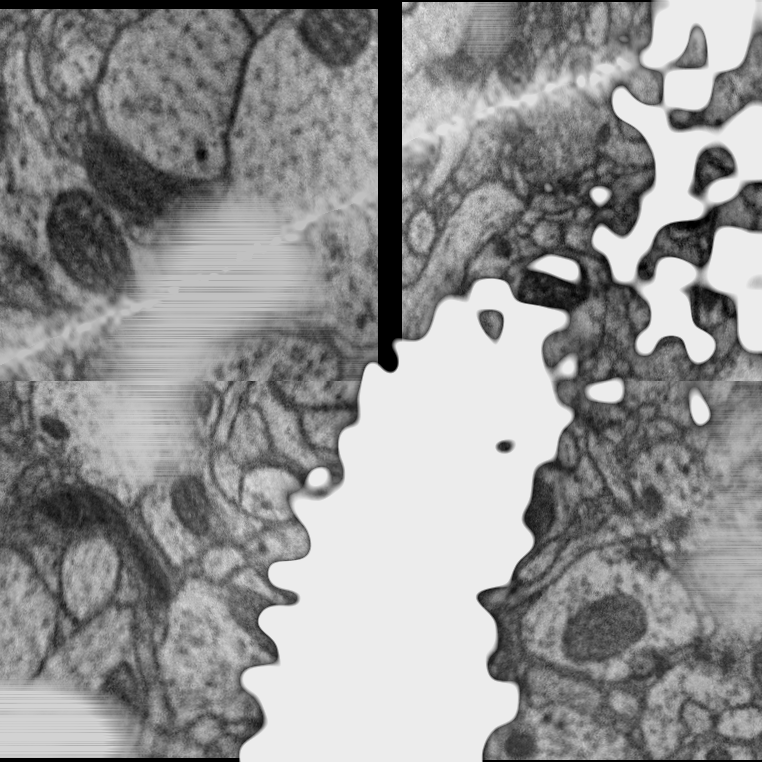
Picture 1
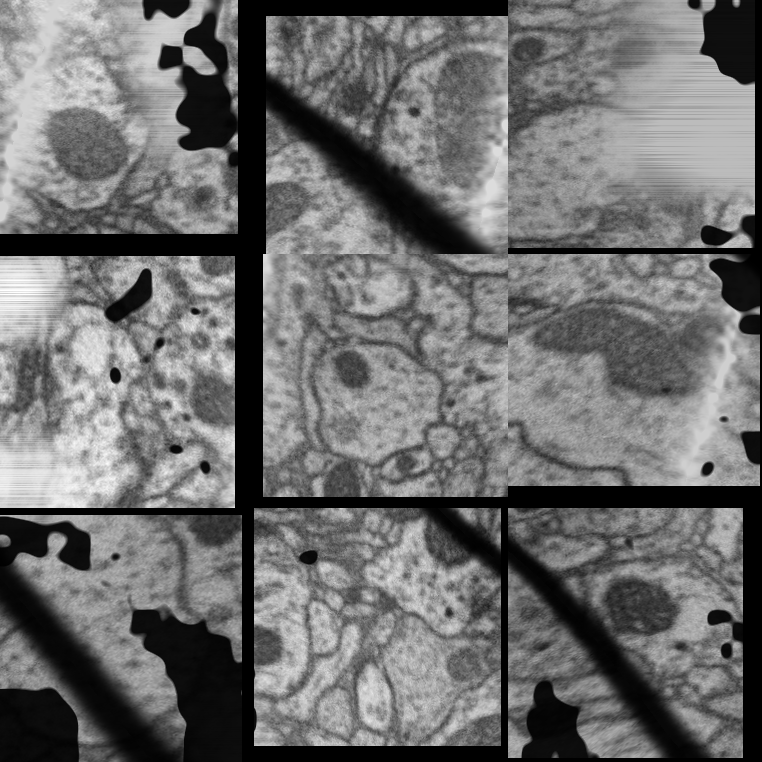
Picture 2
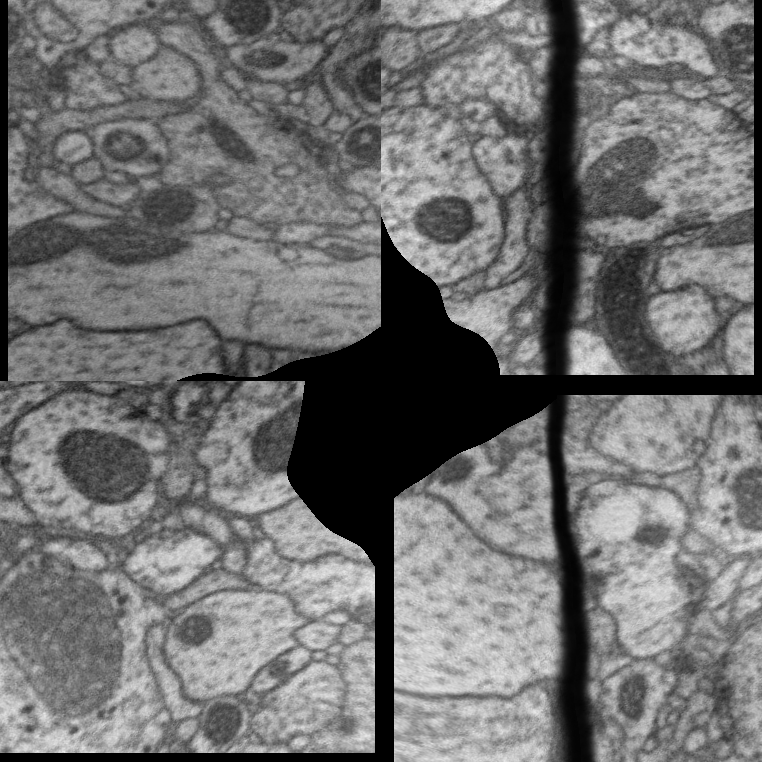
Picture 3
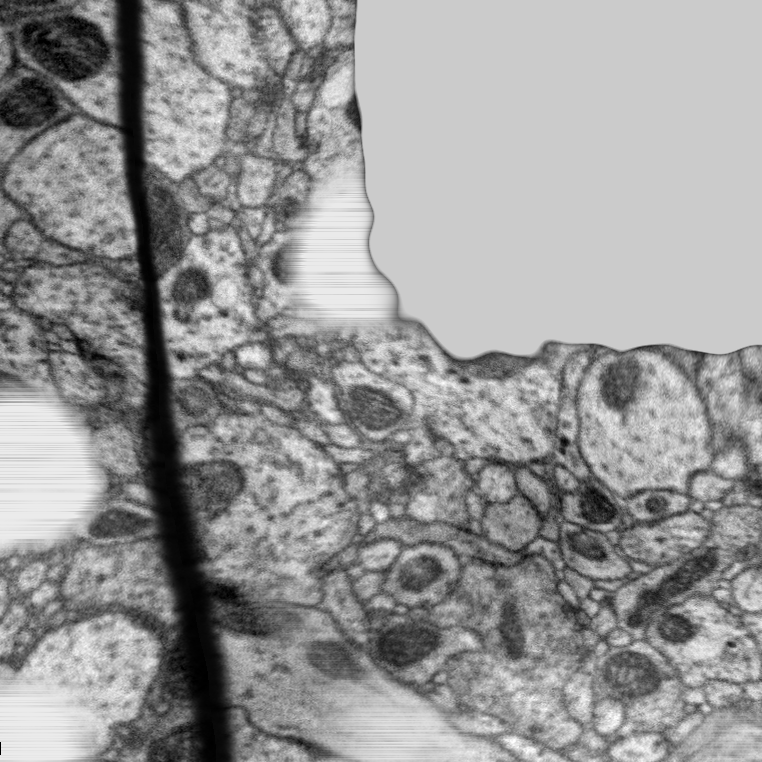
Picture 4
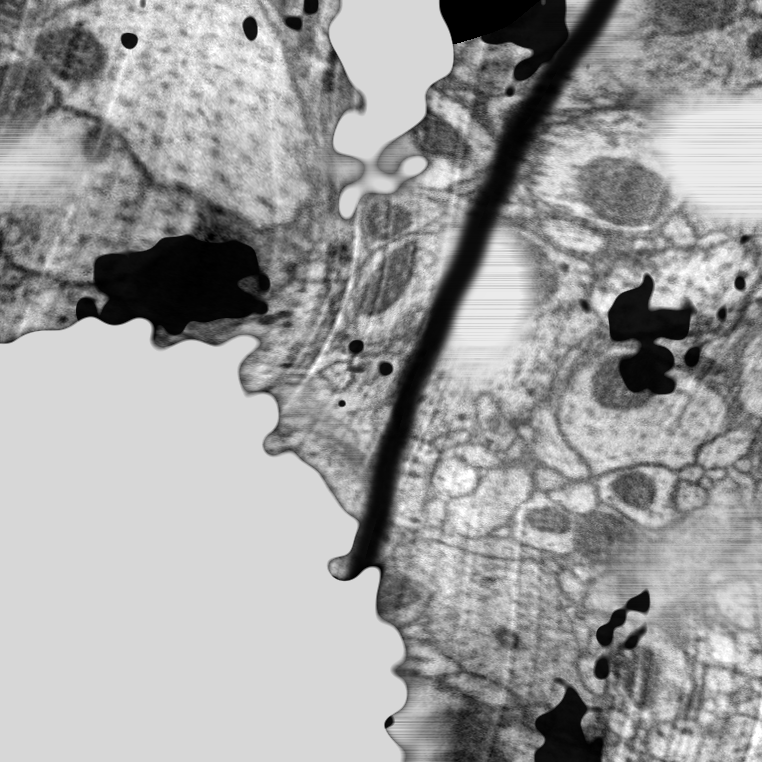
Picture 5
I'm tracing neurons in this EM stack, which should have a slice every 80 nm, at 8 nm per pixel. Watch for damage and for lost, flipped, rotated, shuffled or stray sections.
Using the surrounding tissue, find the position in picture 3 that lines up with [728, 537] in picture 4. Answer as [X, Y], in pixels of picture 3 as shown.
[369, 679]

